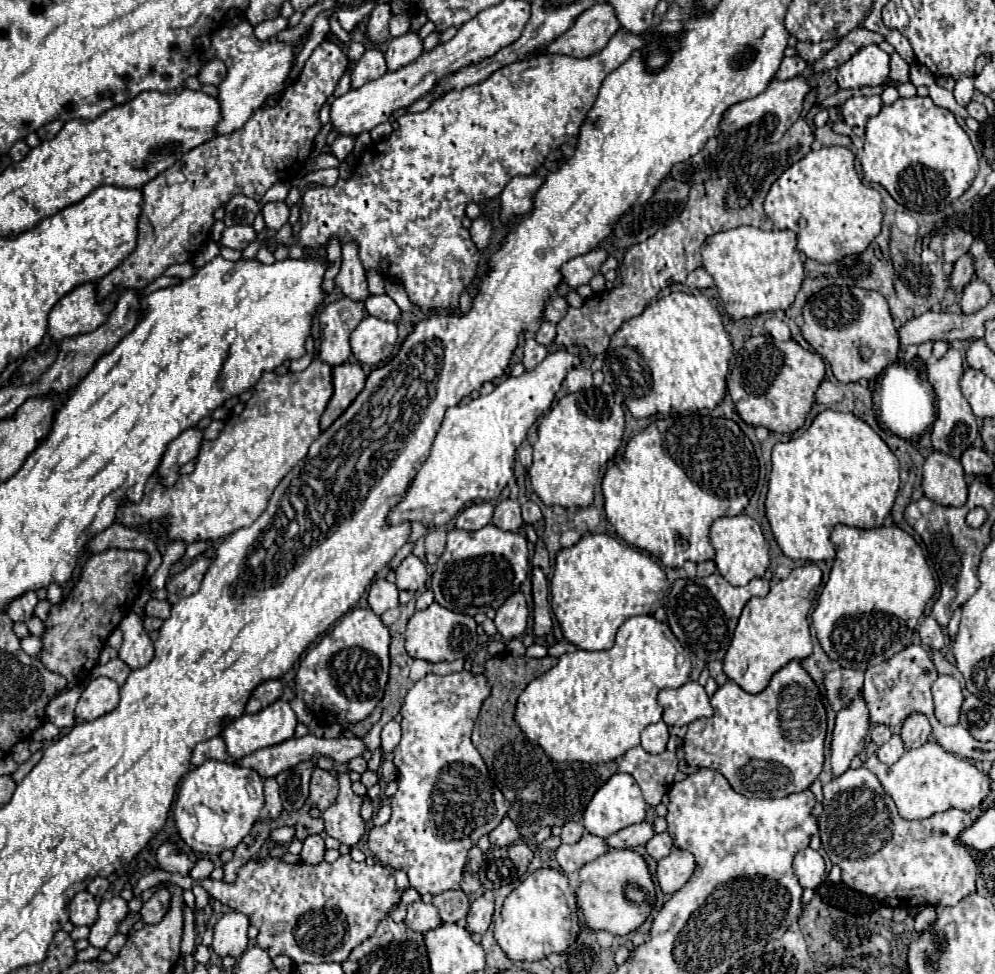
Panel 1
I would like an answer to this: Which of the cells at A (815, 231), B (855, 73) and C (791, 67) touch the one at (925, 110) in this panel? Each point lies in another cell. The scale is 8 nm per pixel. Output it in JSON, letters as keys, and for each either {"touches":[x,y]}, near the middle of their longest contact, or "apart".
{"A":{"touches":[862,178]},"B":"apart","C":"apart"}

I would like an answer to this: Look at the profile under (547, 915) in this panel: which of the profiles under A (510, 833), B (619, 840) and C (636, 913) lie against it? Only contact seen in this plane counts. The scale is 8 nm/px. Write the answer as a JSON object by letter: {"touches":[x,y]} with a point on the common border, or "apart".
{"A":"apart","B":"apart","C":{"touches":[575,898]}}

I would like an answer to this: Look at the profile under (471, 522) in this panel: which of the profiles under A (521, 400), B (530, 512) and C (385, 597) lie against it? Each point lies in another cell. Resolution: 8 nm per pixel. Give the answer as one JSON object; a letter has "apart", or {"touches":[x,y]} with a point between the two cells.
{"A":{"touches":[471,502]},"B":"apart","C":"apart"}

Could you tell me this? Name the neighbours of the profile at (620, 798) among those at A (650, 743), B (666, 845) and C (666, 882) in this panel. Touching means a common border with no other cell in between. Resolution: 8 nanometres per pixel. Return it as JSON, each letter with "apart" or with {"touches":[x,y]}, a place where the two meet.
{"A":"apart","B":"apart","C":"apart"}

